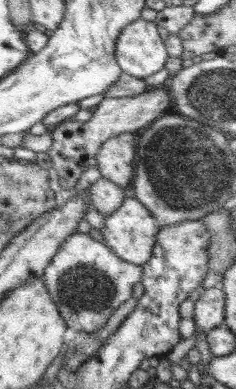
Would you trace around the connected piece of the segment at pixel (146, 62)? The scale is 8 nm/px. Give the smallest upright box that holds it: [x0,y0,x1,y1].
[115,18,169,79]

